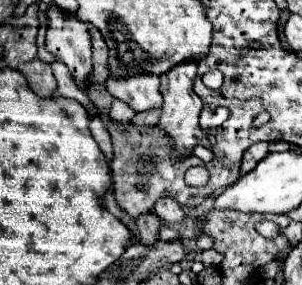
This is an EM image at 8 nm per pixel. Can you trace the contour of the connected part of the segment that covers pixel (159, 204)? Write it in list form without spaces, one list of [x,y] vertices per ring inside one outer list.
[[[159,198],[153,206],[153,212],[167,224],[179,224],[185,220],[185,212],[183,206],[175,200],[175,198]]]

